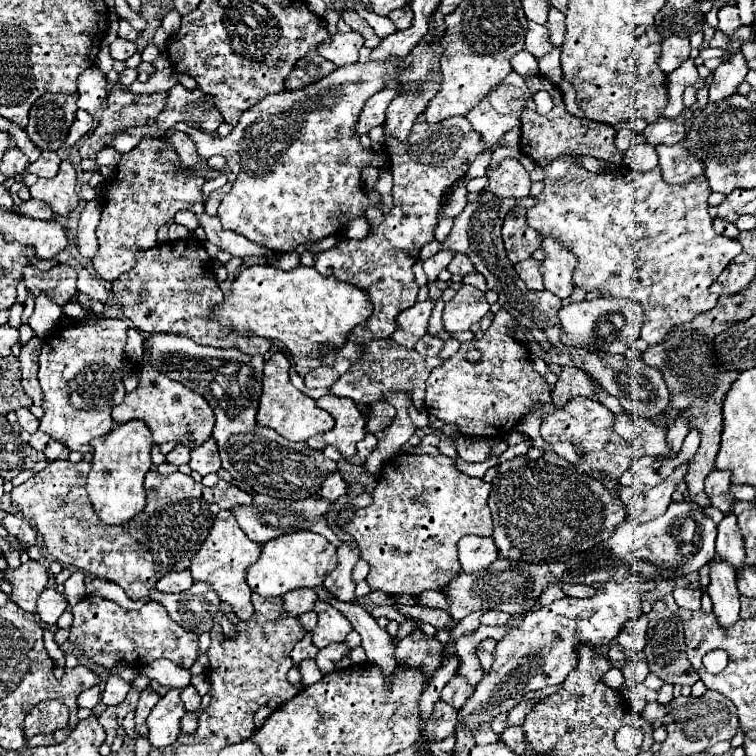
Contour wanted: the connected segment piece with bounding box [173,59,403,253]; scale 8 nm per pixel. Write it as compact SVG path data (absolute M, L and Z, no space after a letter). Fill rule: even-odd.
M401 59L345 65L301 91L267 95L257 105L247 109L241 115L239 123L233 127L231 135L223 139L203 133L195 127L187 127L185 123L177 123L173 129L187 133L201 157L207 159L211 155L223 155L227 159L227 167L237 173L233 189L225 195L217 211L223 229L235 231L255 243L265 245L271 251L287 253L295 251L297 245L303 245L307 241L337 235L349 225L349 221L361 217L369 207L369 197L363 191L361 183L361 171L369 167L373 151L359 145L359 139L353 137L353 129L365 101L381 91L387 83L395 81L399 73L403 73L403 69L399 69L399 63Z

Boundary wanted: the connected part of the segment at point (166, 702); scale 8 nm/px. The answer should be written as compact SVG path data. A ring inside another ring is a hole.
M169 689L169 693L161 697L161 701L147 717L147 725L149 725L147 739L153 747L164 748L171 745L181 733L179 721L185 715L183 701L179 699L181 691L183 689Z

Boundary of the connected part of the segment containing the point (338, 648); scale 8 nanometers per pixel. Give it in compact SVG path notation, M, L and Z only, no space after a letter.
M331 643L331 645L323 647L323 649L319 649L319 655L315 659L317 665L319 665L319 671L323 675L335 671L337 661L341 661L347 653L349 653L349 647L345 643Z

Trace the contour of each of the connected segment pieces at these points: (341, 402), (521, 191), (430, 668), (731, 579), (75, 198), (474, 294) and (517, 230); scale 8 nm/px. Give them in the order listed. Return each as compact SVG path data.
M325 395L317 399L317 405L325 409L333 419L335 427L323 435L327 445L333 445L341 451L343 457L351 457L357 453L355 445L367 435L365 431L365 415L359 411L353 399Z
M503 159L495 169L487 169L489 191L497 197L529 197L531 179L517 159Z
M413 631L397 643L395 659L397 663L419 667L421 671L431 675L439 667L441 651L443 651L443 645L435 637L429 637L423 631Z
M719 557L713 559L709 571L711 583L707 593L713 599L713 613L717 615L723 627L731 627L739 621L739 591L737 591L737 573L729 563L723 563Z
M63 159L57 177L39 179L31 187L31 197L51 205L55 215L69 215L79 205L79 195L75 187L77 187L75 169L67 159Z
M463 285L455 297L445 303L443 325L447 331L467 331L473 323L481 321L489 313L489 307L491 305L487 303L483 291Z
M513 209L503 223L503 241L507 259L515 265L523 259L529 259L535 249L541 247L541 237L525 221L525 209Z

